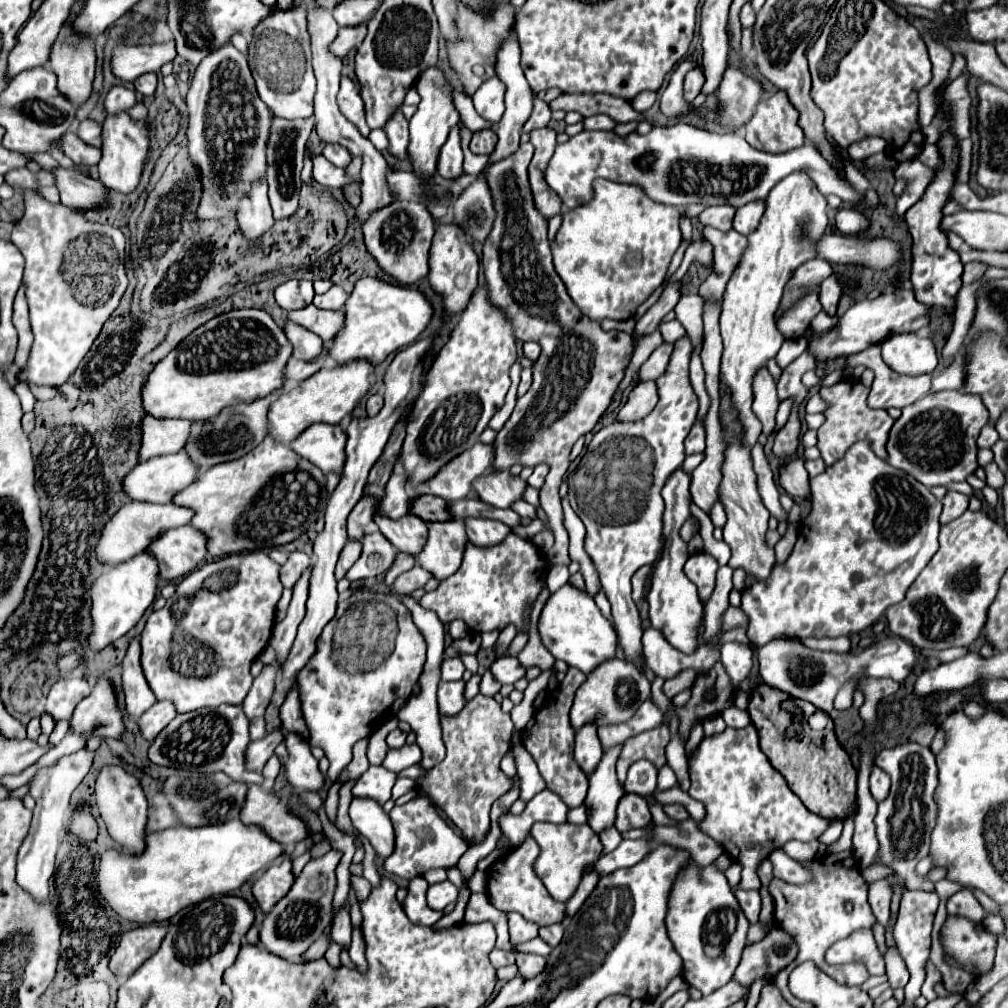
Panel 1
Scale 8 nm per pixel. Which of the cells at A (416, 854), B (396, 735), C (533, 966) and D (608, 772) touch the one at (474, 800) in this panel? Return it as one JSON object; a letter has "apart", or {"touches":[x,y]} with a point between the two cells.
{"A":{"touches":[428,798]},"B":"apart","C":"apart","D":"apart"}

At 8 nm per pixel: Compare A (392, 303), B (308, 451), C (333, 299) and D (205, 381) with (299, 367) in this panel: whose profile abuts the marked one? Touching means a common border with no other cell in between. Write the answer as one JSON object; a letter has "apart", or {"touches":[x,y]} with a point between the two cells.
{"A":{"touches":[327,352]},"B":"apart","C":"apart","D":{"touches":[284,370]}}

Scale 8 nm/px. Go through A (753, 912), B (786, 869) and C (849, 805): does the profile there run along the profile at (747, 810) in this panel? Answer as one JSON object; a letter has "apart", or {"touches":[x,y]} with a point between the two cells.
{"A":{"touches":[746,889]},"B":{"touches":[774,851]},"C":{"touches":[784,777]}}

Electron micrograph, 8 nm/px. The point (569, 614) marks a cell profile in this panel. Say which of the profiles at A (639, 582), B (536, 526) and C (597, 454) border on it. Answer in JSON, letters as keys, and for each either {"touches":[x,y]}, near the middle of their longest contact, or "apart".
{"A":"apart","B":"apart","C":{"touches":[616,634]}}

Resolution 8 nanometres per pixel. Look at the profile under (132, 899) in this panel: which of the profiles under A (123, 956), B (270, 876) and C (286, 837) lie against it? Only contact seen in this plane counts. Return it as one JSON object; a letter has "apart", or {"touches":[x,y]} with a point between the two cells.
{"A":{"touches":[151,924]},"B":{"touches":[265,868]},"C":{"touches":[263,831]}}

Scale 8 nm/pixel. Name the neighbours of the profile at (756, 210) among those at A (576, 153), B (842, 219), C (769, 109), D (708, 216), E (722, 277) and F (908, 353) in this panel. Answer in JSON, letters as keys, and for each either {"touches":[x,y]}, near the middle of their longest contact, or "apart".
{"A":{"touches":[750,202]},"B":"apart","C":"apart","D":{"touches":[733,218]},"E":{"touches":[739,232]},"F":"apart"}

